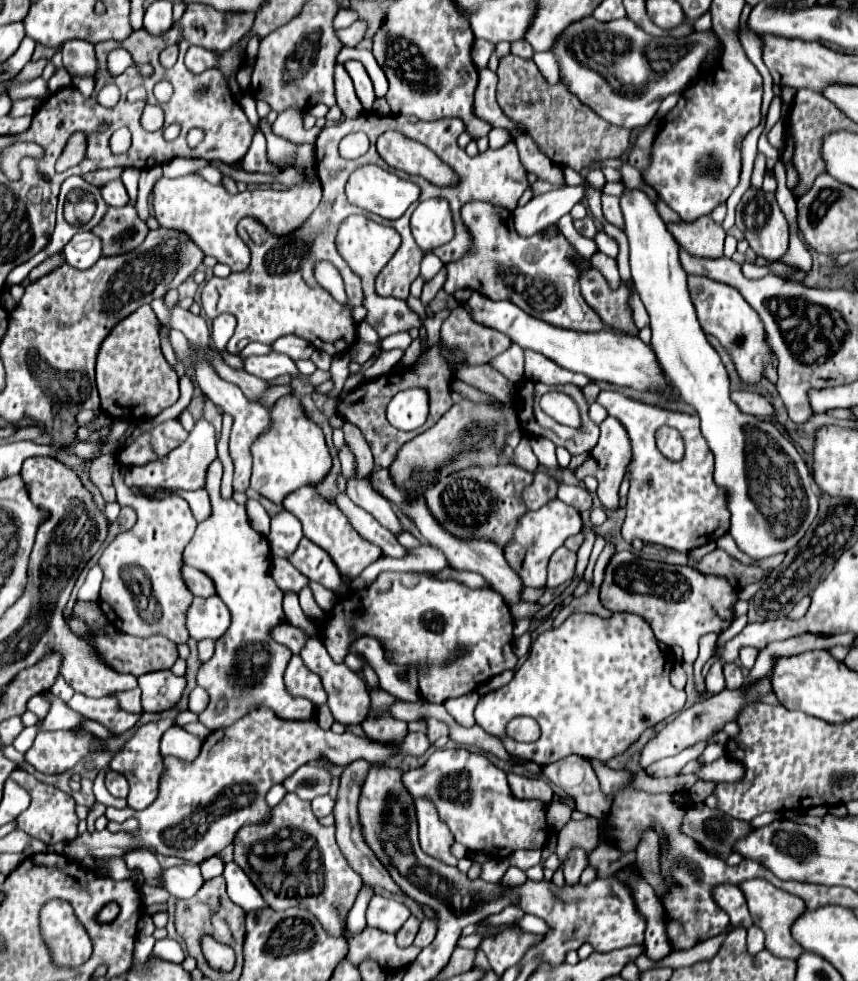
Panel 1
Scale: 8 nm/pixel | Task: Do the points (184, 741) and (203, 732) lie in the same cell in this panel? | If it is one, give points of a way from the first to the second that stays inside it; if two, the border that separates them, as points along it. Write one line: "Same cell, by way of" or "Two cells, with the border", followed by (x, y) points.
Two cells, with the border (183, 728), (187, 732), (193, 734), (194, 736), (197, 736), (197, 738), (199, 738), (199, 740), (202, 743)

